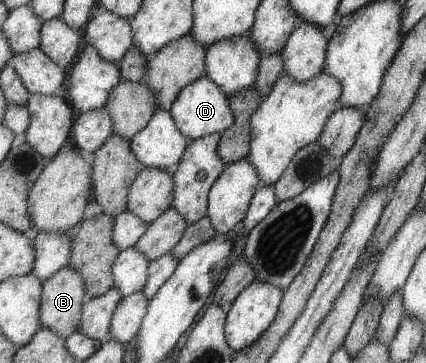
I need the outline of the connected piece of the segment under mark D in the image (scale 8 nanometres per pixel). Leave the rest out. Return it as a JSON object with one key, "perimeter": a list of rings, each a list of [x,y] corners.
{"perimeter":[[[205,76],[183,88],[172,105],[172,114],[182,132],[185,132],[190,141],[214,134],[222,134],[236,123],[236,115],[230,106],[229,97],[221,86],[213,81],[212,77]]]}

